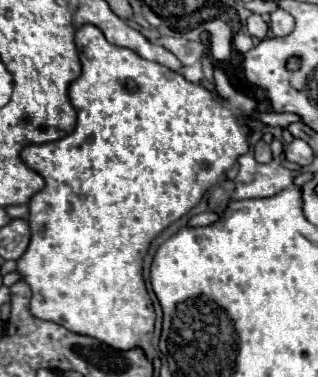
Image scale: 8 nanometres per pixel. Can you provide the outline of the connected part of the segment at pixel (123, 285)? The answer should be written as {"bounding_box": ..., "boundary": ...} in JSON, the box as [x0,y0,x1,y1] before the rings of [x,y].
{"bounding_box":[17,24,301,360],"boundary":[[[85,24],[77,30],[75,44],[83,66],[81,76],[69,86],[69,98],[77,110],[77,126],[61,140],[29,144],[21,152],[23,162],[43,176],[45,188],[29,202],[31,242],[17,260],[17,272],[33,290],[33,316],[93,336],[115,350],[139,346],[145,350],[147,358],[153,360],[155,350],[151,336],[155,310],[143,280],[143,256],[151,240],[195,208],[219,176],[229,170],[241,154],[249,152],[249,128],[239,120],[241,114],[257,116],[269,126],[281,128],[287,128],[291,122],[301,122],[301,118],[293,113],[259,114],[265,112],[258,110],[257,101],[236,89],[218,67],[214,70],[217,98],[207,88],[185,80],[179,72],[143,60],[129,48],[109,44],[103,32],[93,24]]]}

